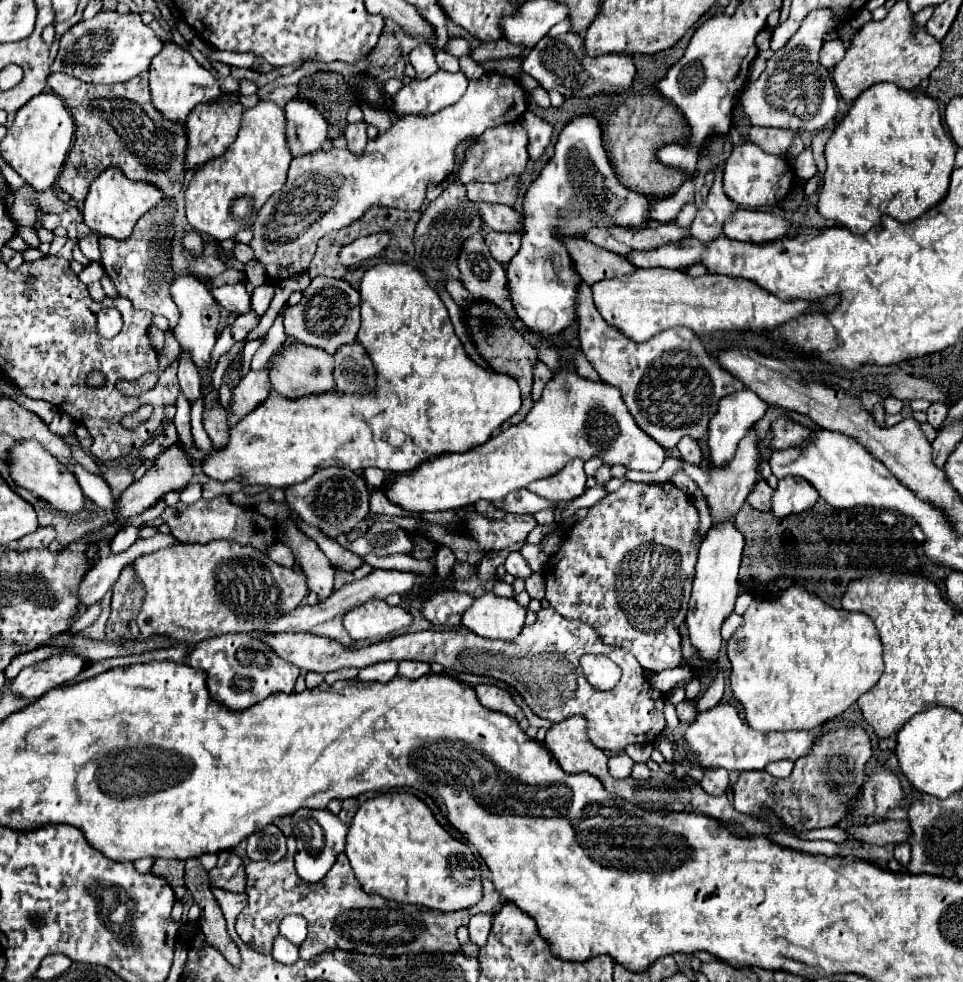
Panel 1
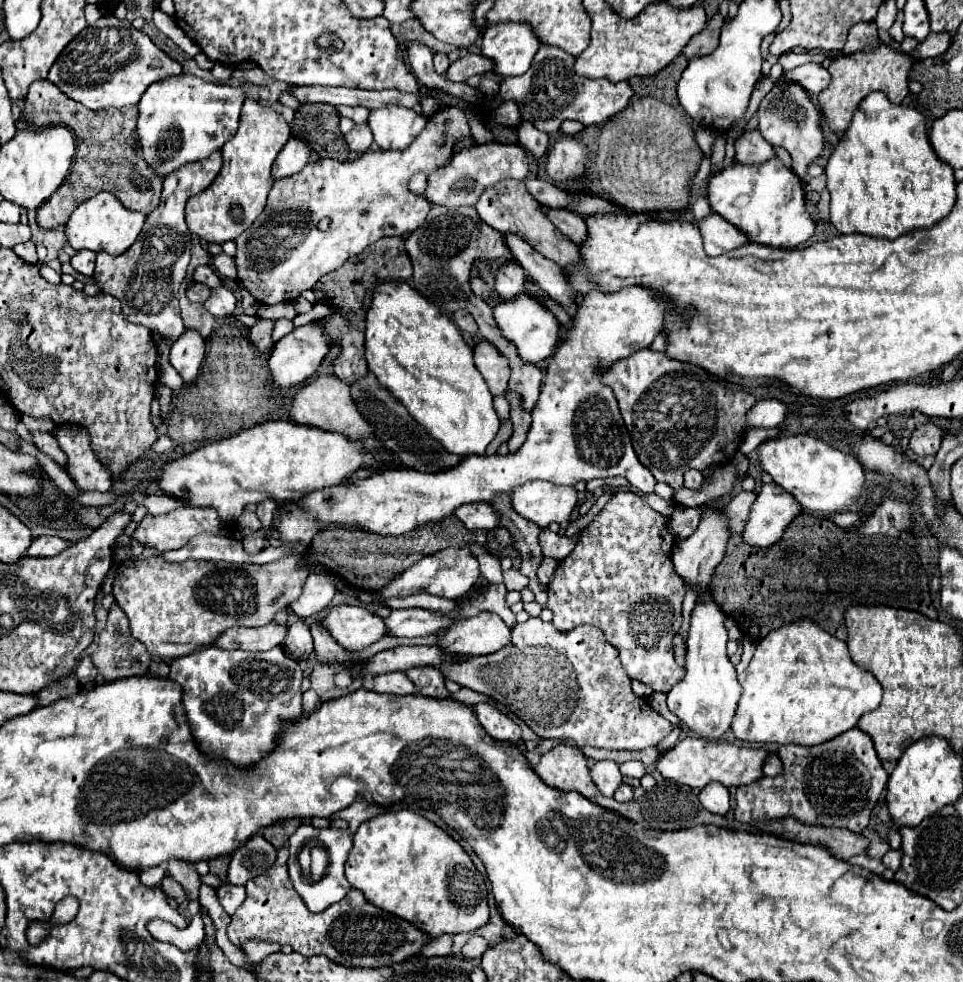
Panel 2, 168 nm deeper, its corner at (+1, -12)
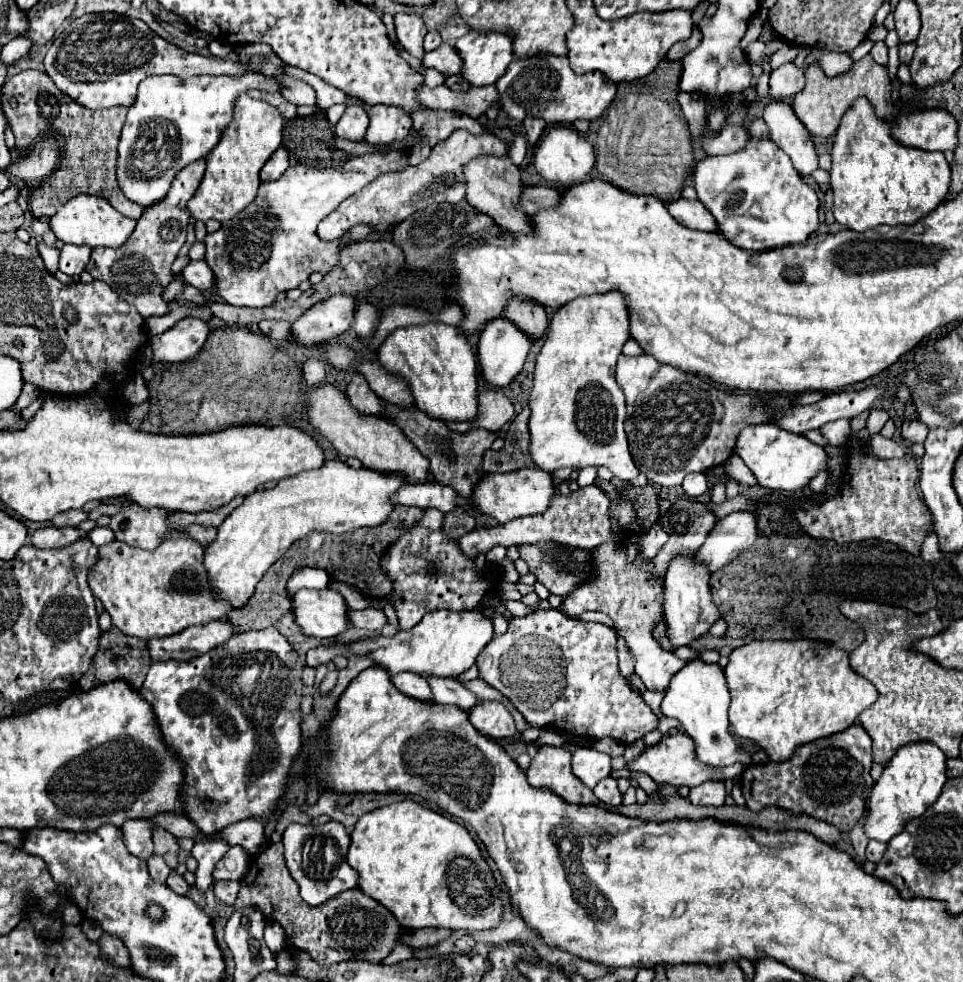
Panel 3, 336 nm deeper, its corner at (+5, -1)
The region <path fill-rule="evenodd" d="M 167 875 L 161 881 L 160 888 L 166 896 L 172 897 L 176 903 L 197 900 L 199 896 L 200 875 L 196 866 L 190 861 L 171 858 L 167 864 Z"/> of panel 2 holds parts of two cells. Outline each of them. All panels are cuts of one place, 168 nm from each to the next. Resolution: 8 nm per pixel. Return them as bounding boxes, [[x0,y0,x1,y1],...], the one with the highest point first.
[[167,858,200,900],[160,874,187,904]]

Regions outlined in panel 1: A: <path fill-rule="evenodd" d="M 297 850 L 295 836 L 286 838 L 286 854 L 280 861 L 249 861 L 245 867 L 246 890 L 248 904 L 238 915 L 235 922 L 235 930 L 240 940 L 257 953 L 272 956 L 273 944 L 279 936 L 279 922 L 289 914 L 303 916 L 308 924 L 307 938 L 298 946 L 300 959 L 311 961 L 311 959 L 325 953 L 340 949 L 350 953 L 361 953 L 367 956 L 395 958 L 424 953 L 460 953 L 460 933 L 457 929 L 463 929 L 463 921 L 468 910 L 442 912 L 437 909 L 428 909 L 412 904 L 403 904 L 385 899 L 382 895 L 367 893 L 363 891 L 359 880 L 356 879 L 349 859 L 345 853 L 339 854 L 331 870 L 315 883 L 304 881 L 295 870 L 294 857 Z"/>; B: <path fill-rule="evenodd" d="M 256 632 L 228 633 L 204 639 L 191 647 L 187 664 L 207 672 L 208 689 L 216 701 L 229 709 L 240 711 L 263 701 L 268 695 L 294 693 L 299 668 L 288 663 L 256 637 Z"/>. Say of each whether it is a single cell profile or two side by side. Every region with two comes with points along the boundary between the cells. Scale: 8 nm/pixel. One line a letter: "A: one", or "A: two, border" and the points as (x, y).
A: one
B: one

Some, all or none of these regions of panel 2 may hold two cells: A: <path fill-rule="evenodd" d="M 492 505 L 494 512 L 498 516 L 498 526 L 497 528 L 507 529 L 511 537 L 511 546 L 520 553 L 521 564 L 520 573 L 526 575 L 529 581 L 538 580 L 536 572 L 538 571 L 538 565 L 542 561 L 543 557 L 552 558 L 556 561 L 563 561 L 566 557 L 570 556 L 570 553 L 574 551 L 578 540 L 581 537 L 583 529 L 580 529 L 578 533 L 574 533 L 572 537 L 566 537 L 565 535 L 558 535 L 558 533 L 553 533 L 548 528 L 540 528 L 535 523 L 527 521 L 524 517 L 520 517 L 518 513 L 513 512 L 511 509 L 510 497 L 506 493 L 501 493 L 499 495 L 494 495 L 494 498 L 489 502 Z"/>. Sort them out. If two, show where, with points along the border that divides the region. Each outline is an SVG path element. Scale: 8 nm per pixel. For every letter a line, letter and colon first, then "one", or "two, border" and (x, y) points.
A: two, border (541, 528), (537, 533), (537, 540), (543, 556)

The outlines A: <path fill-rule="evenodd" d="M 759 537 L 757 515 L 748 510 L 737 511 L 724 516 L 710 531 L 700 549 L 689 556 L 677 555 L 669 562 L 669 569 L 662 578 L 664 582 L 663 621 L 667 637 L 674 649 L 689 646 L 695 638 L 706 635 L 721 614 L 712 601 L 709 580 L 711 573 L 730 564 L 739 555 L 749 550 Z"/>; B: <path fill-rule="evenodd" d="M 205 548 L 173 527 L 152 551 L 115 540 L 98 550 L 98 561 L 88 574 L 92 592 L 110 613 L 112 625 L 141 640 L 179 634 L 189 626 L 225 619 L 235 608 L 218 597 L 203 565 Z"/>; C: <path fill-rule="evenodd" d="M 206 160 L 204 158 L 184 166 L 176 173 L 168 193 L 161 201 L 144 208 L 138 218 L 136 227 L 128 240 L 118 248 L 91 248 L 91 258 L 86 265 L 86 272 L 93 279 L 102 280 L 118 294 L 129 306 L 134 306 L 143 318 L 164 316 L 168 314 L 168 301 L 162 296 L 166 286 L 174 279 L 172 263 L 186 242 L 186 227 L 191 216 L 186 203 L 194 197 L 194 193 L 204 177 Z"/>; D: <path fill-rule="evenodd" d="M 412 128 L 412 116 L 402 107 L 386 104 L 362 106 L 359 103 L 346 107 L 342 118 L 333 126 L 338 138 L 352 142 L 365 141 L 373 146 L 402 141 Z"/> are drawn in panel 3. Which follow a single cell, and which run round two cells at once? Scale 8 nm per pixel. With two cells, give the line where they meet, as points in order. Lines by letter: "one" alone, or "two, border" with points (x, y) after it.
A: two, border (696, 552), (695, 557), (706, 566), (710, 573)
B: one
C: one
D: two, border (364, 105), (368, 117), (365, 140)

